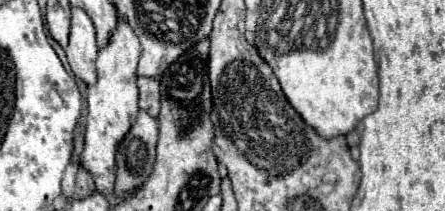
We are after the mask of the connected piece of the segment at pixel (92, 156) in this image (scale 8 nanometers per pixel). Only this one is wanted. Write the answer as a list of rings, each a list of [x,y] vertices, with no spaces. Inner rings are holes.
[[[118,16],[118,24],[110,34],[106,46],[100,48],[96,58],[98,82],[88,88],[88,122],[86,122],[86,142],[84,152],[80,156],[82,166],[92,174],[98,192],[110,194],[114,190],[116,178],[116,146],[130,130],[138,116],[138,90],[136,90],[136,64],[140,56],[140,44],[126,22],[126,18]]]

